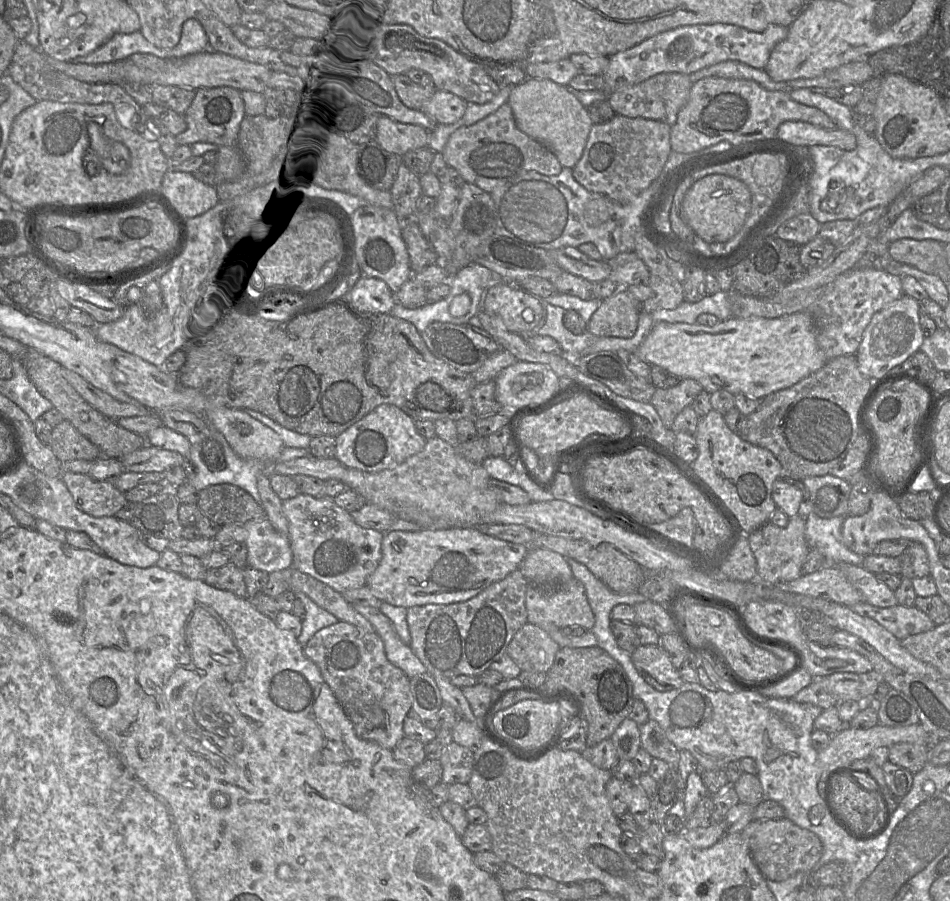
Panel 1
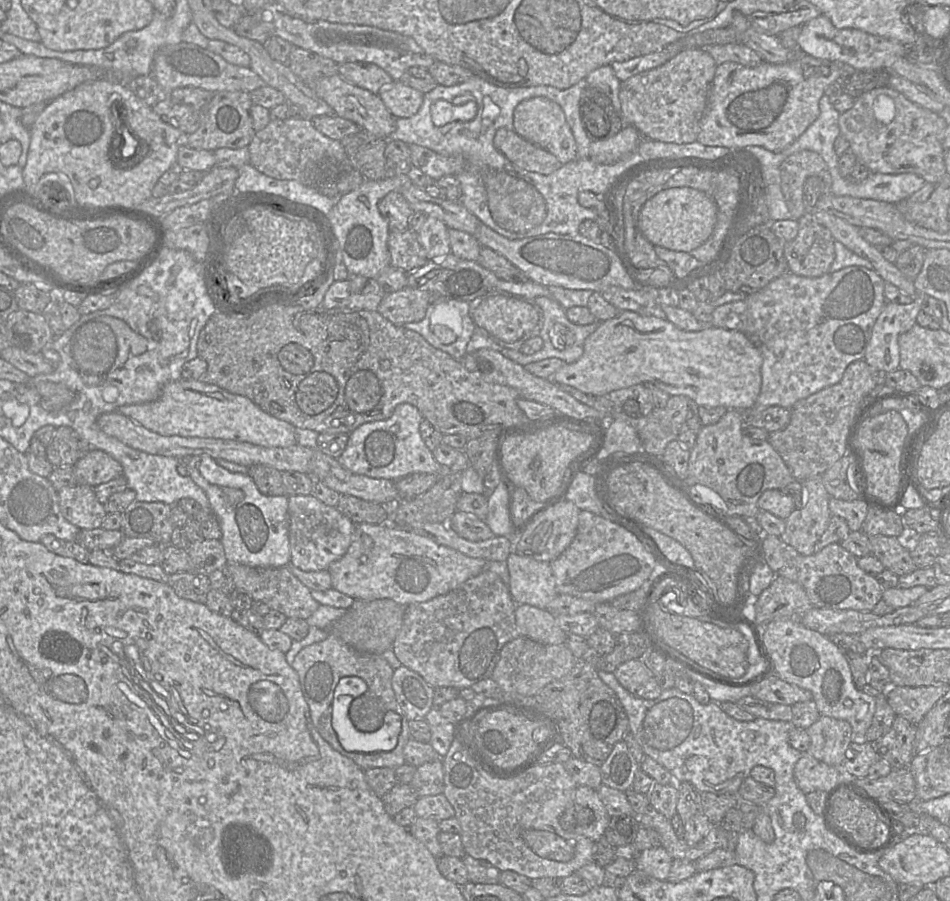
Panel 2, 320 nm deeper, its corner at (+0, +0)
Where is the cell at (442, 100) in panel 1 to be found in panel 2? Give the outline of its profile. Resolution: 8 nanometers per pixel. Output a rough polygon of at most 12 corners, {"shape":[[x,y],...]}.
{"shape":[[394,81],[379,97],[395,118],[410,118],[424,94]]}

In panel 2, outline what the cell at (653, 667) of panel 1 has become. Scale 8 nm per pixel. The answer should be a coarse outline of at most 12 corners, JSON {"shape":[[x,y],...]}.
{"shape":[[643,659],[613,673],[636,697],[653,700],[663,691]]}

